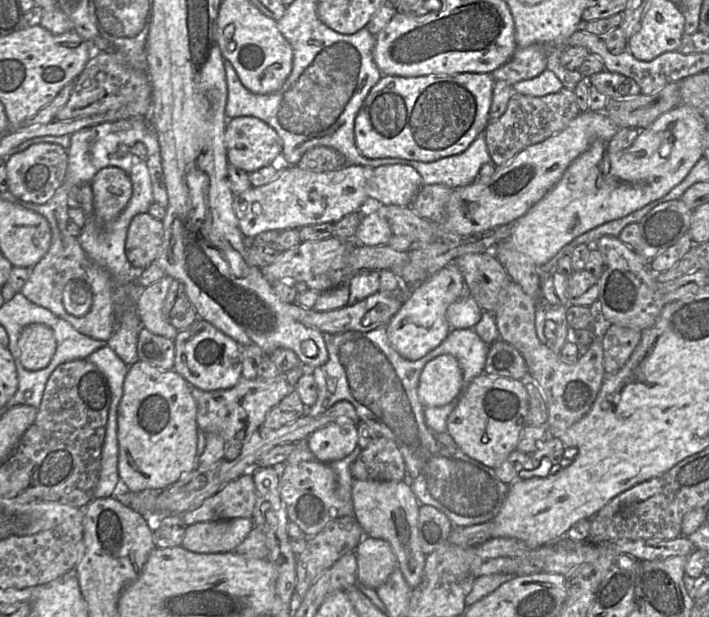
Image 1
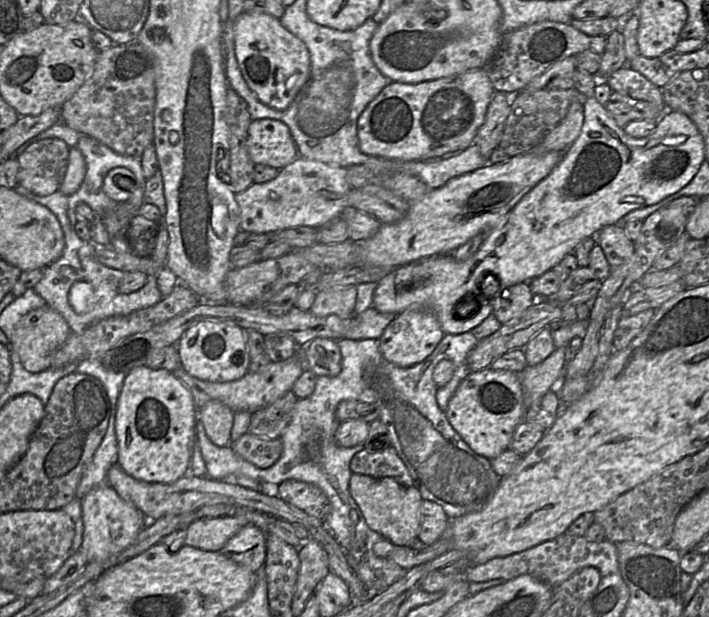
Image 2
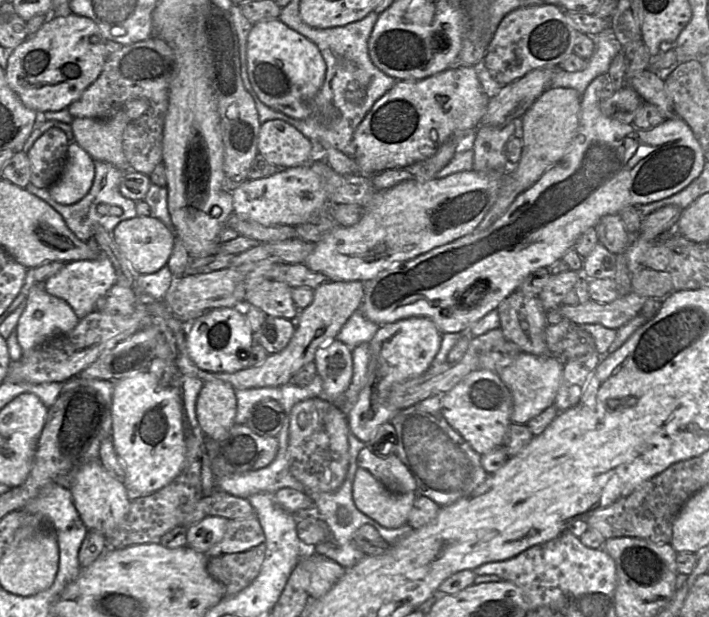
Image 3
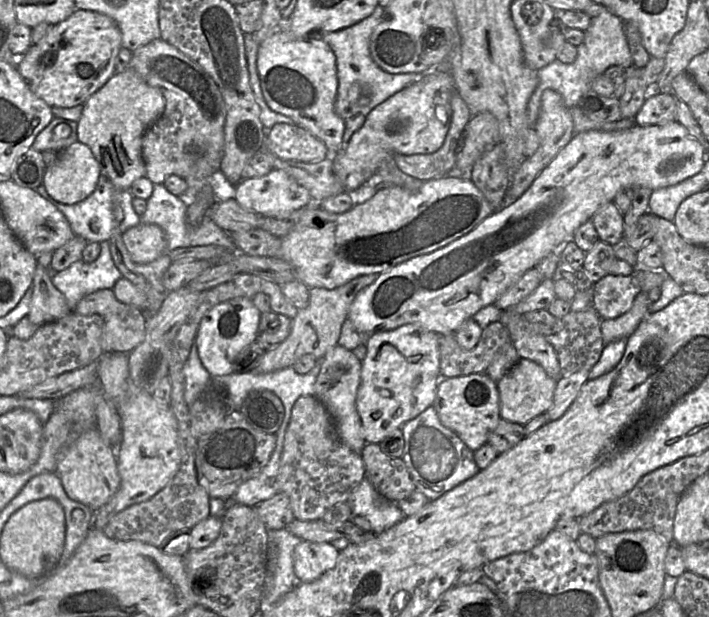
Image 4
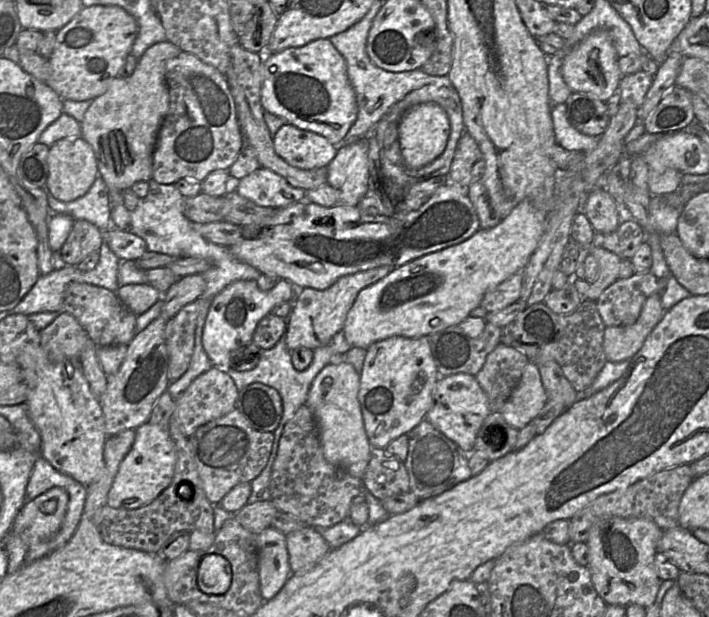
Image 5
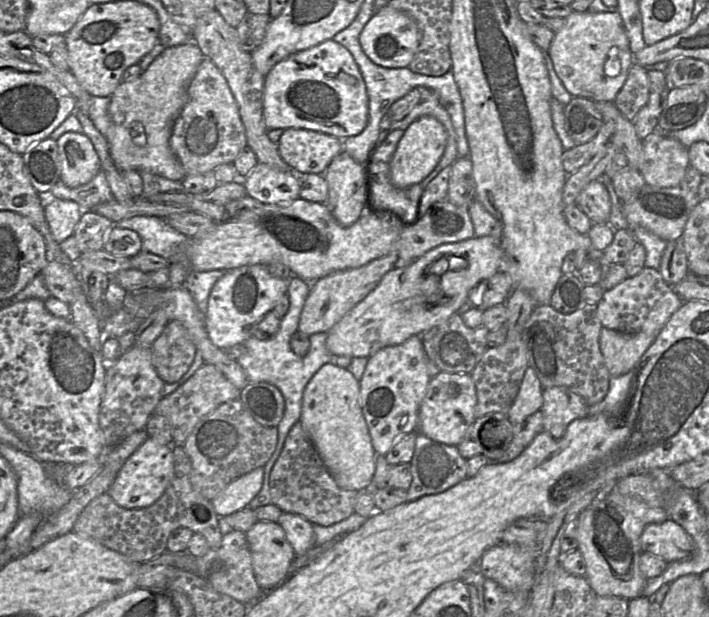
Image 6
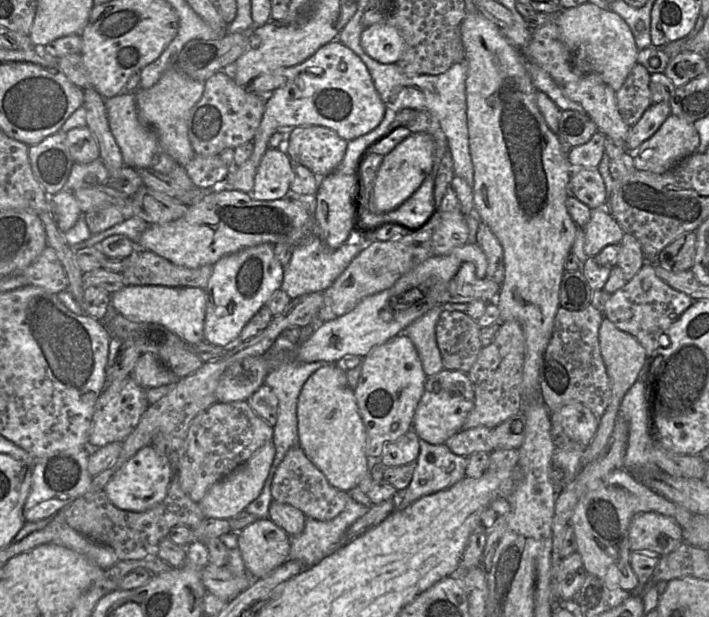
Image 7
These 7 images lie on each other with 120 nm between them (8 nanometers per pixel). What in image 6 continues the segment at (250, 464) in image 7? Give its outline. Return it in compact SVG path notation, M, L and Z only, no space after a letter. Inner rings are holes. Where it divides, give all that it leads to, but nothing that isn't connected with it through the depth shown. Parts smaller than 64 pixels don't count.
M259 467L233 480L211 502L219 517L227 517L249 507L263 484L264 467Z

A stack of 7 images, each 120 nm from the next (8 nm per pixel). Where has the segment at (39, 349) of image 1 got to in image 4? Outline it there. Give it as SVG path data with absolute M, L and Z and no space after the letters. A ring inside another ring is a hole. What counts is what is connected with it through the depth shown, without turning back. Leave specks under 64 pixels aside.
M37 264L31 285L32 298L27 317L38 327L72 312L64 295L52 284L52 273L49 268Z

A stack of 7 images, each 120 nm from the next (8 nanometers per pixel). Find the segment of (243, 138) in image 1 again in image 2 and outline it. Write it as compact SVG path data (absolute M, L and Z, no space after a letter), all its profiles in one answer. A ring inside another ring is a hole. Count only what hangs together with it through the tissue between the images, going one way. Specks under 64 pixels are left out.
M276 119L252 120L246 144L254 164L262 164L278 170L299 156L289 127Z

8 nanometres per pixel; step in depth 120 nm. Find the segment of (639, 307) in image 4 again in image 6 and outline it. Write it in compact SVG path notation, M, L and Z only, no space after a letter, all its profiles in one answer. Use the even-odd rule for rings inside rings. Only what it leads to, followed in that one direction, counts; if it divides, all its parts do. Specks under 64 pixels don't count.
M602 327L600 351L610 376L617 377L633 371L656 337L644 332L626 334Z

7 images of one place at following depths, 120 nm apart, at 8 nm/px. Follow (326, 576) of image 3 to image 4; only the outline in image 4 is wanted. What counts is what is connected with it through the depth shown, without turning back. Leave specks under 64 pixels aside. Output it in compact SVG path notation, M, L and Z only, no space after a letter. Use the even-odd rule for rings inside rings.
M301 540L294 549L294 572L298 583L308 583L332 569L339 550L332 543Z

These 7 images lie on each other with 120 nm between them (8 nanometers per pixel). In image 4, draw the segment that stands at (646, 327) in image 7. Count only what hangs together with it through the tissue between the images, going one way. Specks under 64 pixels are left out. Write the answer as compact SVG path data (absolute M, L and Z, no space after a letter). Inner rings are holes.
M606 275L593 284L592 307L602 319L614 319L629 311L641 292L634 275Z

